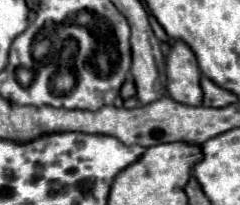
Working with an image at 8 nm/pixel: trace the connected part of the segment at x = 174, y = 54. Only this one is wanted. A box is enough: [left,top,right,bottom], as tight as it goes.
[167,41,203,105]

